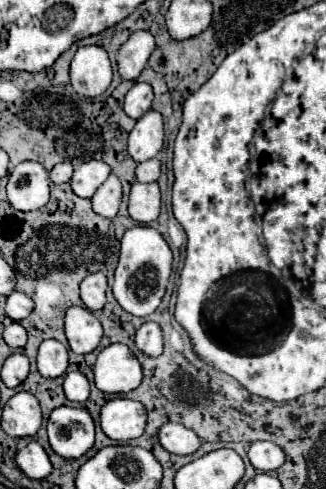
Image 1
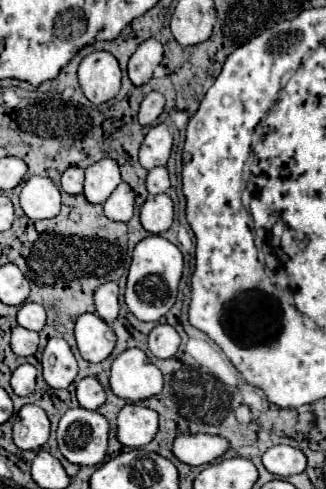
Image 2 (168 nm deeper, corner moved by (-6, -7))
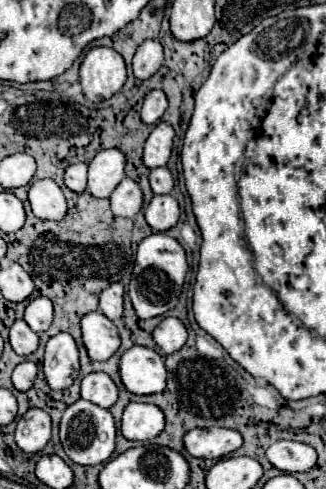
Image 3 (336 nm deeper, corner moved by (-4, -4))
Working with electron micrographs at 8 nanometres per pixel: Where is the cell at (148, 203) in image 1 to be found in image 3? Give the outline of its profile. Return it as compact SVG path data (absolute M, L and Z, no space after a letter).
M162 194L162 196L152 198L144 216L146 216L146 222L150 228L154 228L156 232L166 232L172 226L176 226L178 218L180 218L180 208L178 208L178 202L174 196Z

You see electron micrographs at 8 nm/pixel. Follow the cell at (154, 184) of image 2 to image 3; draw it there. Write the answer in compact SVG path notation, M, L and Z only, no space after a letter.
M154 168L150 172L150 186L154 194L170 194L174 188L174 180L168 168Z

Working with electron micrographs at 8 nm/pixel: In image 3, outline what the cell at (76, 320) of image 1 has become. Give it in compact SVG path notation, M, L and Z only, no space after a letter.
M88 312L82 320L82 342L90 360L108 360L120 346L118 328L102 312Z

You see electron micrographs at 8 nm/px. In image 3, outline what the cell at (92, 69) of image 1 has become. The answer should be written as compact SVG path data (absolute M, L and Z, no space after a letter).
M92 48L80 64L80 84L88 100L100 102L114 96L126 82L126 64L112 48Z

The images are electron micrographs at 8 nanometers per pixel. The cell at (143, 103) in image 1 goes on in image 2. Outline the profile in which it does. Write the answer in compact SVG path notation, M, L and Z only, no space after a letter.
M152 91L144 97L142 105L140 105L140 113L138 113L138 121L142 125L152 125L158 121L162 109L164 109L164 95L158 93L158 91Z

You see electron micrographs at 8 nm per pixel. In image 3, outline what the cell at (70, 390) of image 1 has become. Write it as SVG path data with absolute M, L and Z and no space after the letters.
M104 372L84 376L80 384L80 394L84 400L102 408L110 408L118 400L118 388L112 382L112 378Z

